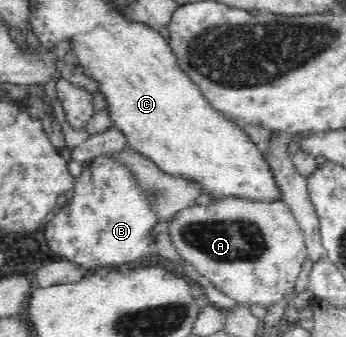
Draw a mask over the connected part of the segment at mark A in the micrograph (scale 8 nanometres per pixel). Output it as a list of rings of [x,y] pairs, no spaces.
[[[226,195],[212,199],[208,205],[192,205],[182,209],[168,227],[172,244],[182,259],[213,285],[234,299],[236,305],[261,304],[265,308],[293,297],[294,286],[301,267],[307,259],[303,231],[294,218],[291,208],[282,199],[246,199],[242,195]]]

